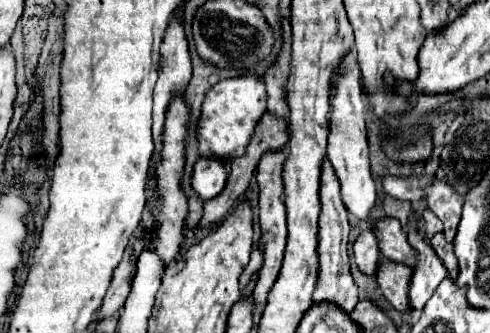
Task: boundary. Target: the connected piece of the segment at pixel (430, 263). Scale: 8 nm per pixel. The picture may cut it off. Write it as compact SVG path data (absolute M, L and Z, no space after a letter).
M416 216L408 224L408 244L416 250L416 262L412 266L408 288L408 306L412 310L422 310L440 282L446 278L446 268L432 252L432 246L424 242L424 234L416 230Z

